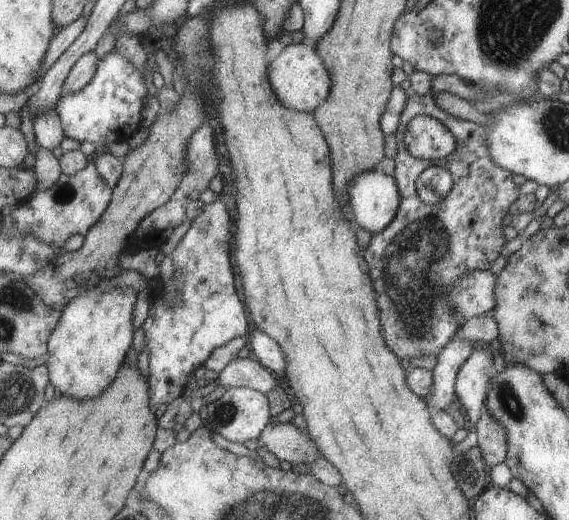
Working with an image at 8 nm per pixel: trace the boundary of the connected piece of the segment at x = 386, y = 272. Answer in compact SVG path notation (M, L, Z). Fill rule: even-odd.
M431 93L407 97L393 135L396 145L393 177L400 202L394 218L385 228L371 234L368 246L363 248L363 257L376 292L386 346L399 359L416 358L439 352L444 346L442 338L454 330L446 310L447 288L455 278L470 271L488 271L494 259L502 254L506 241L500 221L520 192L512 181L512 173L496 166L488 156L482 126L441 111ZM416 115L434 117L452 133L456 139L455 149L447 157L438 162L426 162L414 160L406 152L403 141L406 123ZM430 166L446 169L452 179L448 194L431 205L424 204L415 189L418 173ZM440 332L443 334L438 336Z

